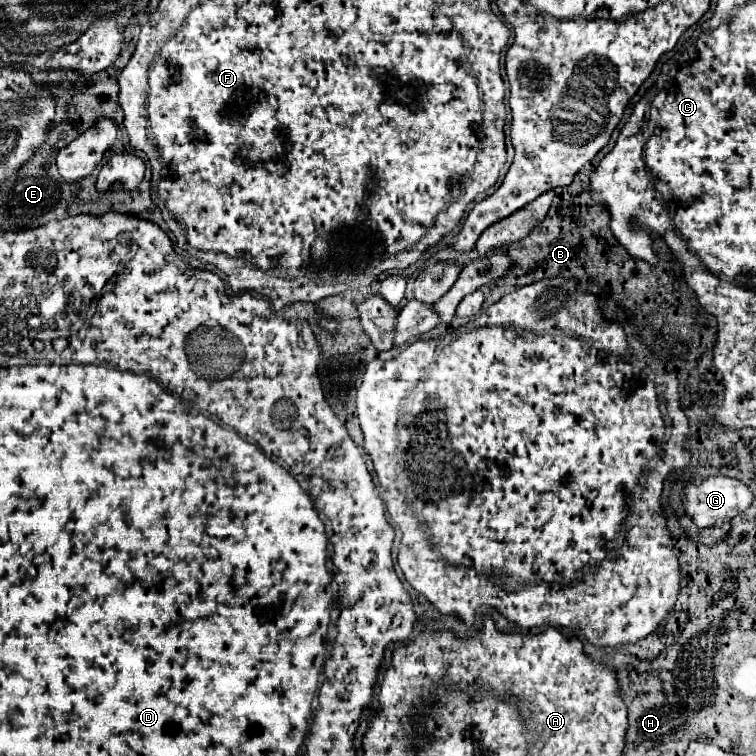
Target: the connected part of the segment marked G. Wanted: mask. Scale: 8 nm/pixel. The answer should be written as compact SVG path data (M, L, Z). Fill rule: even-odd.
M710 476L702 484L688 484L684 492L686 512L700 528L734 518L744 512L752 500L752 490L730 476Z

